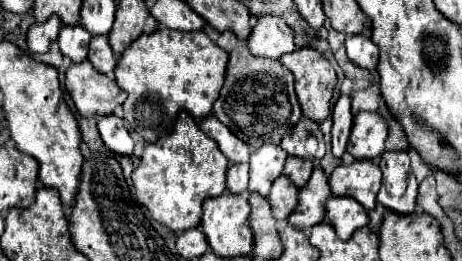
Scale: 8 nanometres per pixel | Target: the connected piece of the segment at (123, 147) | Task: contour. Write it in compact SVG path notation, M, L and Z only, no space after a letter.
M116 114L102 116L102 118L98 118L98 130L100 130L102 142L108 150L112 150L114 154L120 154L120 156L132 156L134 140L130 138L130 132L124 126L122 118L118 118Z

